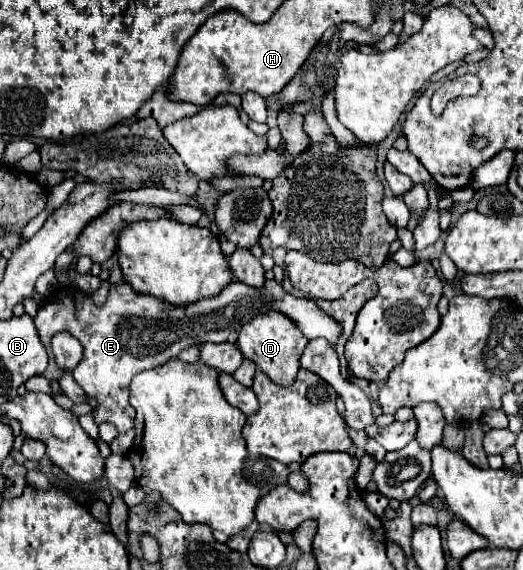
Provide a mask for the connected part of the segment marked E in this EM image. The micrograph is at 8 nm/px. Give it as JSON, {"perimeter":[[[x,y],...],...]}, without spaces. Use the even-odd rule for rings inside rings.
{"perimeter":[[[232,280],[218,296],[202,298],[186,306],[172,306],[170,302],[154,296],[136,294],[126,282],[112,284],[108,302],[100,308],[88,302],[86,294],[76,294],[72,288],[62,288],[50,302],[38,308],[34,324],[44,346],[50,346],[50,338],[64,330],[80,340],[84,356],[74,370],[74,378],[80,388],[100,404],[94,416],[96,424],[112,422],[122,434],[134,428],[136,412],[128,402],[128,390],[130,380],[138,372],[164,364],[180,350],[198,346],[200,342],[226,342],[228,336],[238,330],[238,326],[246,324],[250,316],[254,316],[254,312],[264,314],[270,310],[286,314],[308,340],[322,336],[334,344],[334,338],[338,338],[338,326],[334,326],[334,320],[322,312],[314,300],[294,298],[292,294],[284,292],[282,284],[276,280],[266,280],[262,290],[240,280]],[[248,298],[250,302],[256,300],[256,310],[248,308]]]}

